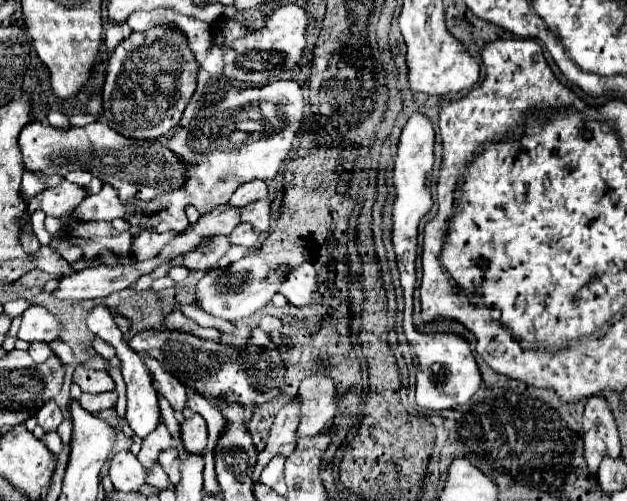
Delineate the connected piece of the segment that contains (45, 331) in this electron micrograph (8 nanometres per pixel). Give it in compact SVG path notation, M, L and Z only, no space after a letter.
M30 306L22 314L22 326L18 330L18 338L26 342L42 340L42 342L52 342L60 338L62 324L56 314L46 310L44 306Z

